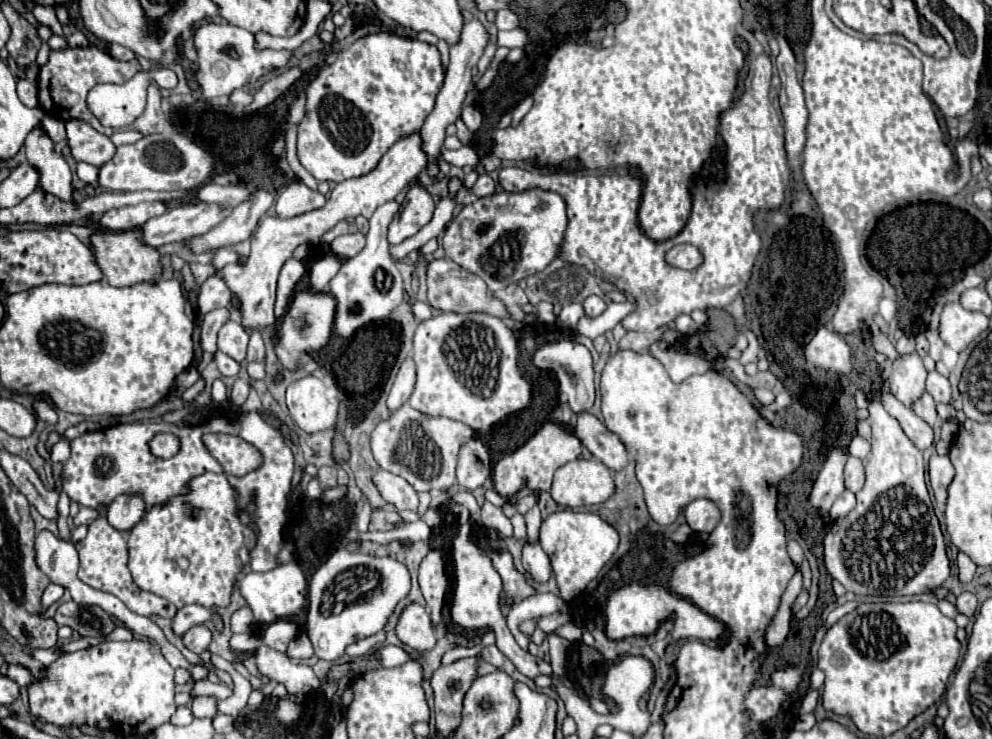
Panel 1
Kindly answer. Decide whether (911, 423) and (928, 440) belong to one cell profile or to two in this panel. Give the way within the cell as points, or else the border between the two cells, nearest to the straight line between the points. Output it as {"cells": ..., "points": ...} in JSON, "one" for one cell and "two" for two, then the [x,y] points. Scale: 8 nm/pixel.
{"cells":"one","points":[[924,428]]}

